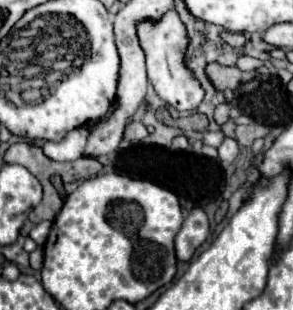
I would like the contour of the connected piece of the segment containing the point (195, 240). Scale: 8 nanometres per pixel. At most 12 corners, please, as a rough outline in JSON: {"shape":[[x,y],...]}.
{"shape":[[190,211],[176,235],[180,263],[192,259],[208,237],[208,217]]}

